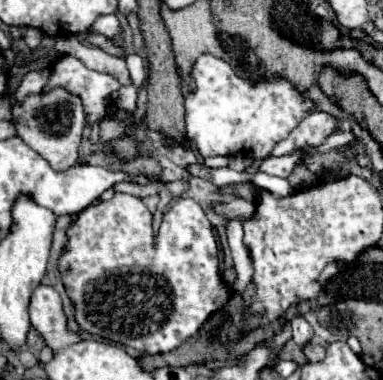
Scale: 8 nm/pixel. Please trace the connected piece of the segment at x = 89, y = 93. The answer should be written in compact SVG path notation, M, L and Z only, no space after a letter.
M63 55L52 64L50 82L44 92L56 86L62 86L82 98L86 118L92 124L104 116L112 100L112 92L120 88L120 82L108 74L86 68L80 60L72 56Z

